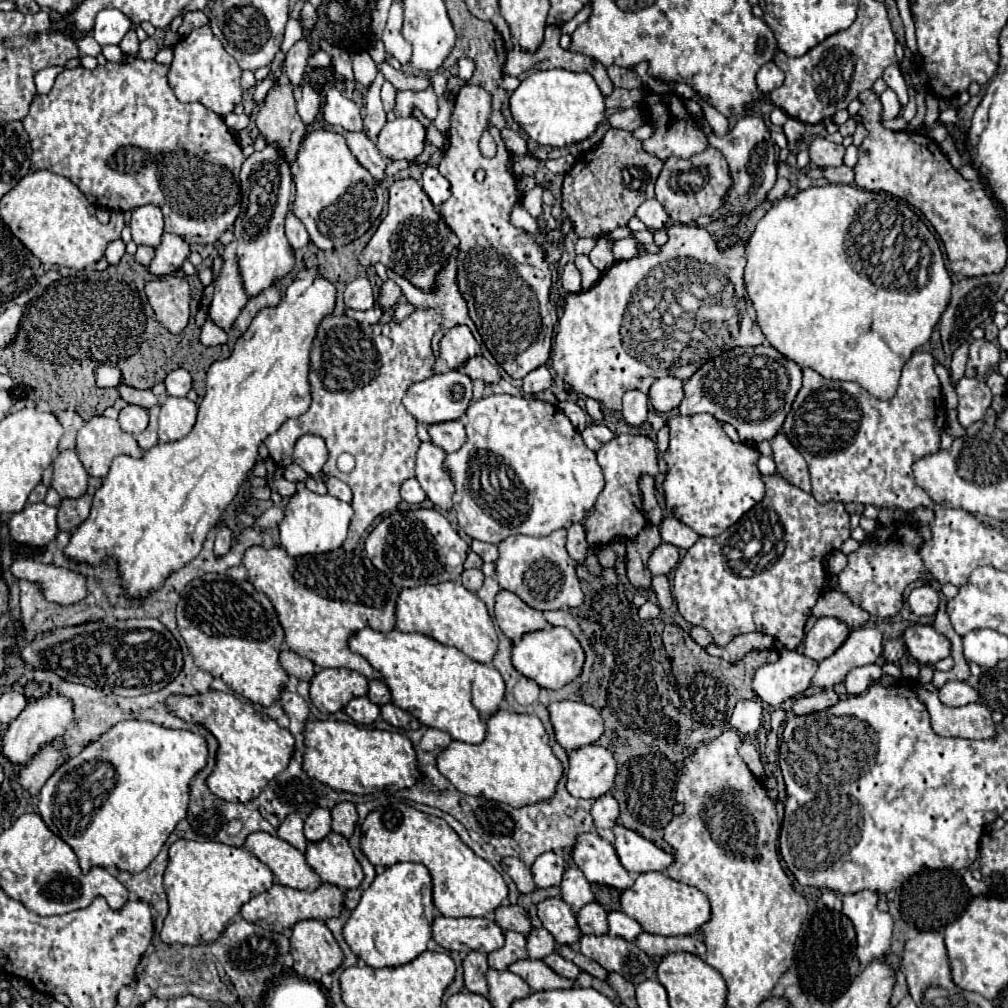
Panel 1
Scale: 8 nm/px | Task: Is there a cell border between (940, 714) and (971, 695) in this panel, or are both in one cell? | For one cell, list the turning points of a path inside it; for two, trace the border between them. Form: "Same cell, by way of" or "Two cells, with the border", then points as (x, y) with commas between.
Two cells, with the border (938, 689), (938, 697), (941, 699), (941, 702), (945, 704), (945, 706), (956, 708), (959, 706), (965, 706), (965, 704), (978, 703)

